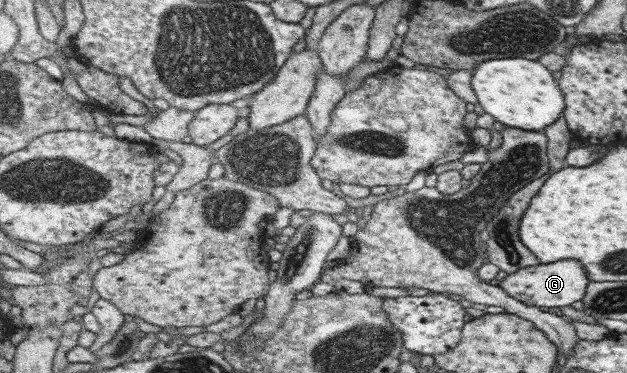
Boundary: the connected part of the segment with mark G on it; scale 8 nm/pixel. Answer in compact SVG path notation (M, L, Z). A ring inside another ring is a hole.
M561 260L559 264L536 264L516 270L505 276L498 287L502 288L509 297L523 304L532 307L559 308L581 300L586 295L588 282L589 278L577 260Z

